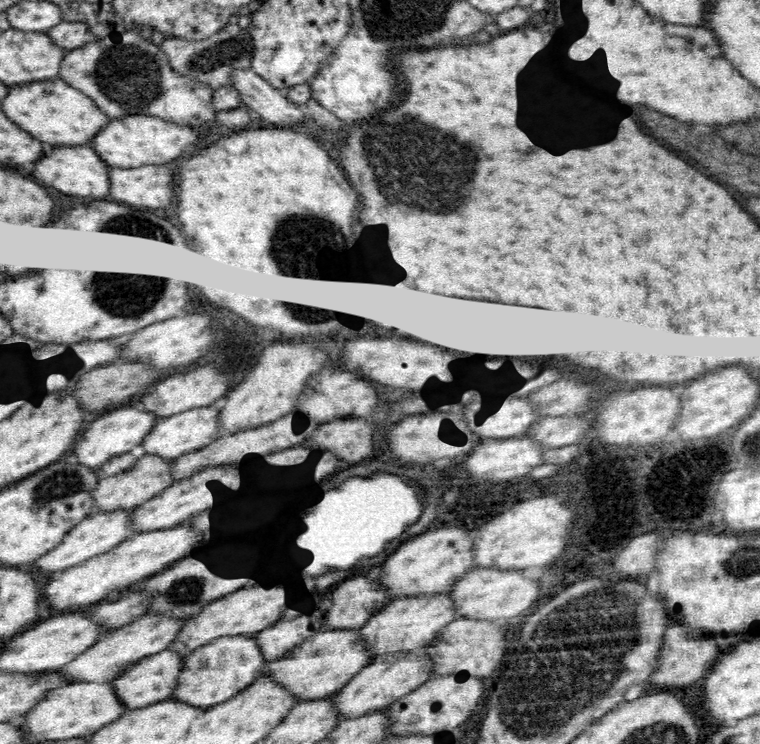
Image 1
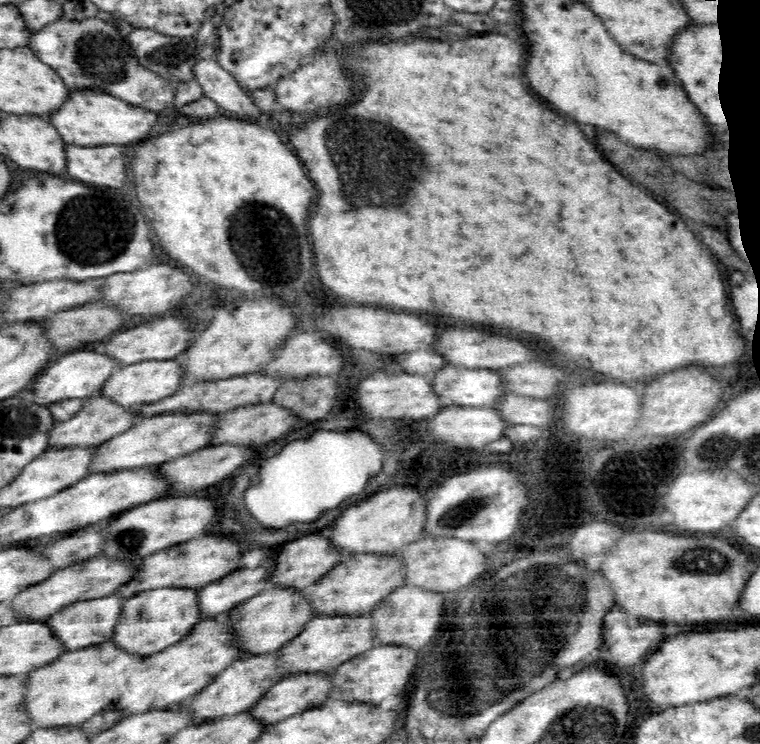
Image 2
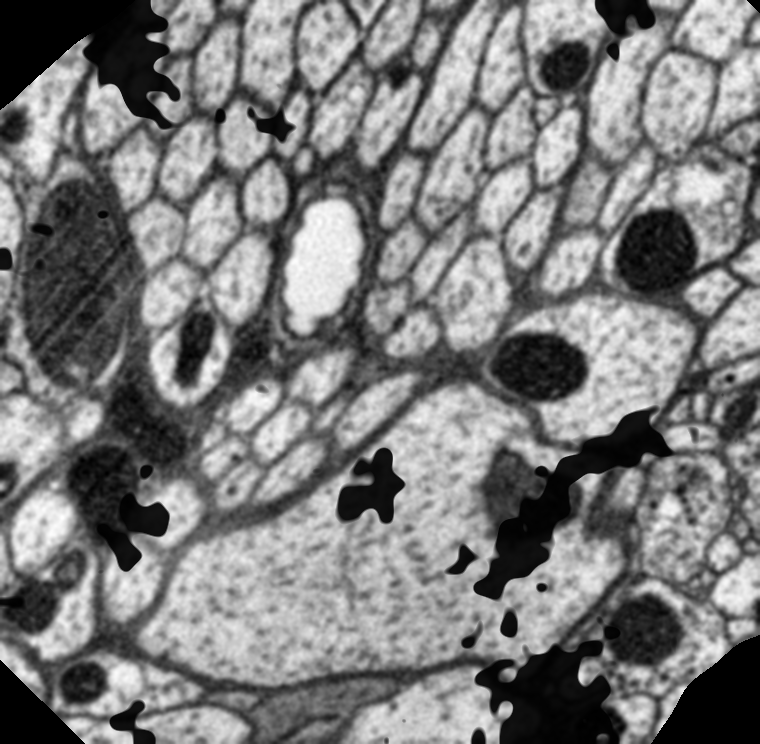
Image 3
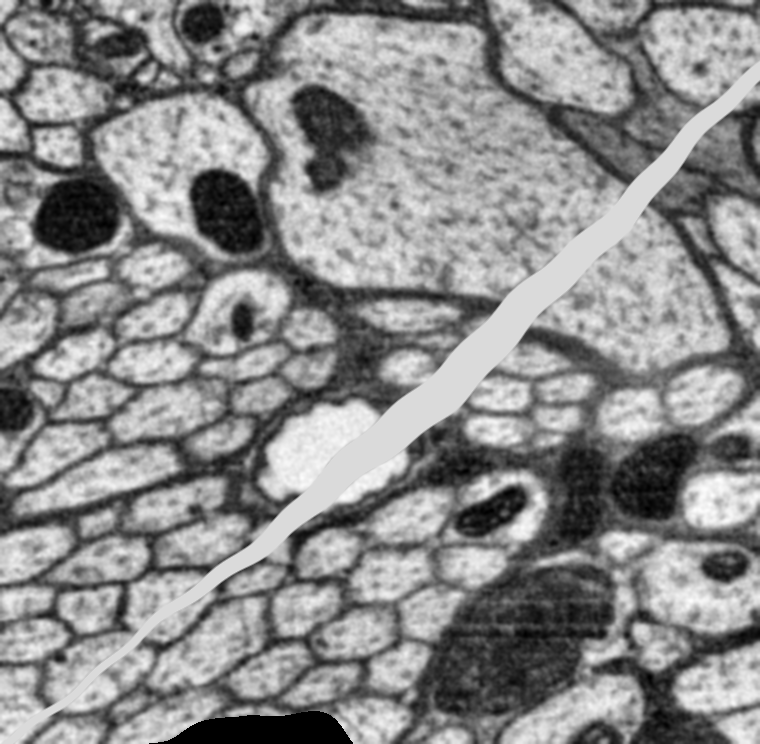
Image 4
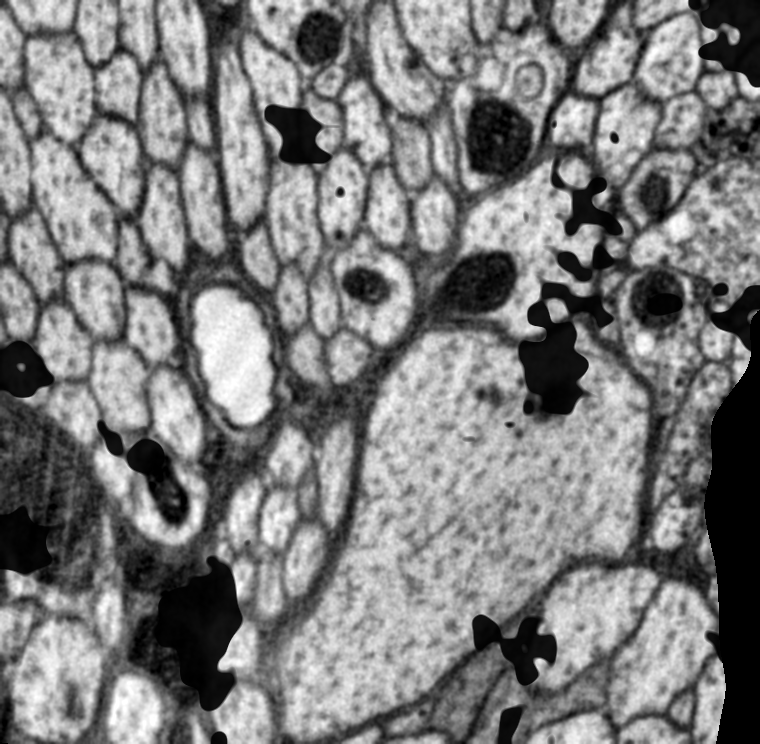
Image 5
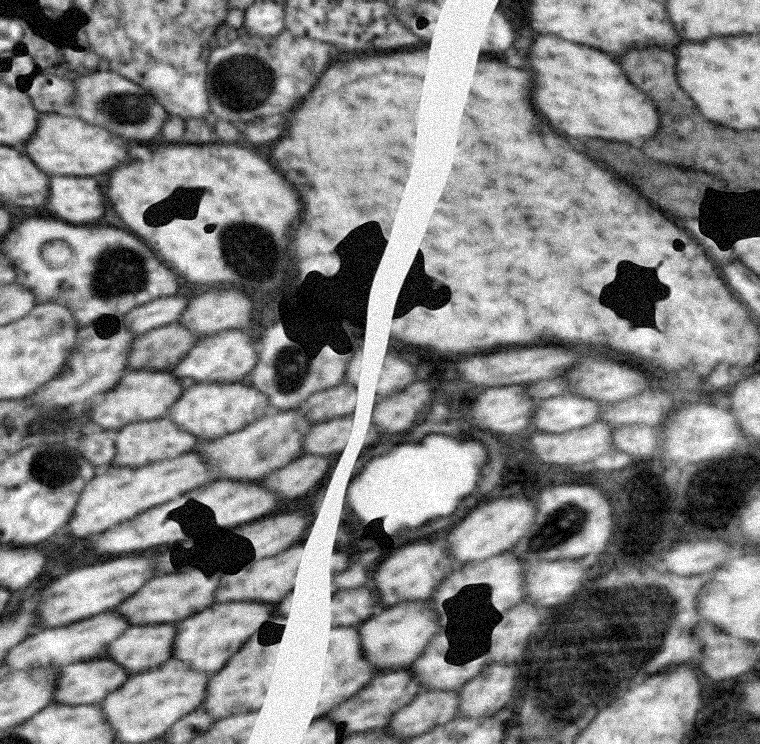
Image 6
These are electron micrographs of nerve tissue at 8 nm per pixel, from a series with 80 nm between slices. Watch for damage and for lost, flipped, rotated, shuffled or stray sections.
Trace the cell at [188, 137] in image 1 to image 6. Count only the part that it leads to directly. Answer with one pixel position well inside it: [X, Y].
[66, 145]

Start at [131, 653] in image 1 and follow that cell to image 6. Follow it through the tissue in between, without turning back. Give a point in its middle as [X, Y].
[167, 600]

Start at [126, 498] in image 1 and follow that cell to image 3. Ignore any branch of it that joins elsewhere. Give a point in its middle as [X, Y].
[512, 131]

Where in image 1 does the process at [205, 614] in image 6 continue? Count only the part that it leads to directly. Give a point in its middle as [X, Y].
[227, 666]

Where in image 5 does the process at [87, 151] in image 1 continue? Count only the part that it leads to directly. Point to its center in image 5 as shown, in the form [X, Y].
[608, 64]

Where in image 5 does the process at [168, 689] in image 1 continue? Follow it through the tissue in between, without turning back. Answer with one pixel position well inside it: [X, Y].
[116, 83]

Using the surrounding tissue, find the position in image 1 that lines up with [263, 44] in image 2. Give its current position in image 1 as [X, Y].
[287, 44]

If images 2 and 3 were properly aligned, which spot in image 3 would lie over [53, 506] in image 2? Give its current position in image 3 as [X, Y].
[480, 34]

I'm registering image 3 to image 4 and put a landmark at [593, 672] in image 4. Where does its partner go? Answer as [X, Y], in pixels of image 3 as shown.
[8, 322]

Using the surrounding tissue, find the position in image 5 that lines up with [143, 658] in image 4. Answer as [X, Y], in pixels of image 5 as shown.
[65, 119]

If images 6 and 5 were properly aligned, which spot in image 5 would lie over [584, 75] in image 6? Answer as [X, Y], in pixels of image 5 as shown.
[610, 609]

